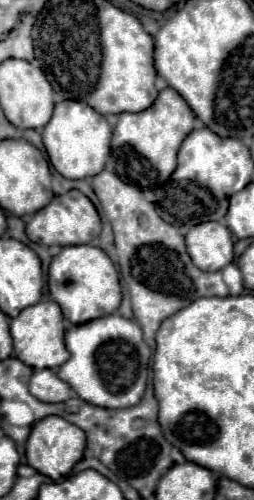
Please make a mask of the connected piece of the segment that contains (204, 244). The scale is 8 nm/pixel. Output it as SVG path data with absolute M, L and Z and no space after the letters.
M202 222L186 234L186 246L192 262L200 270L222 270L234 260L234 242L230 230L220 222Z

